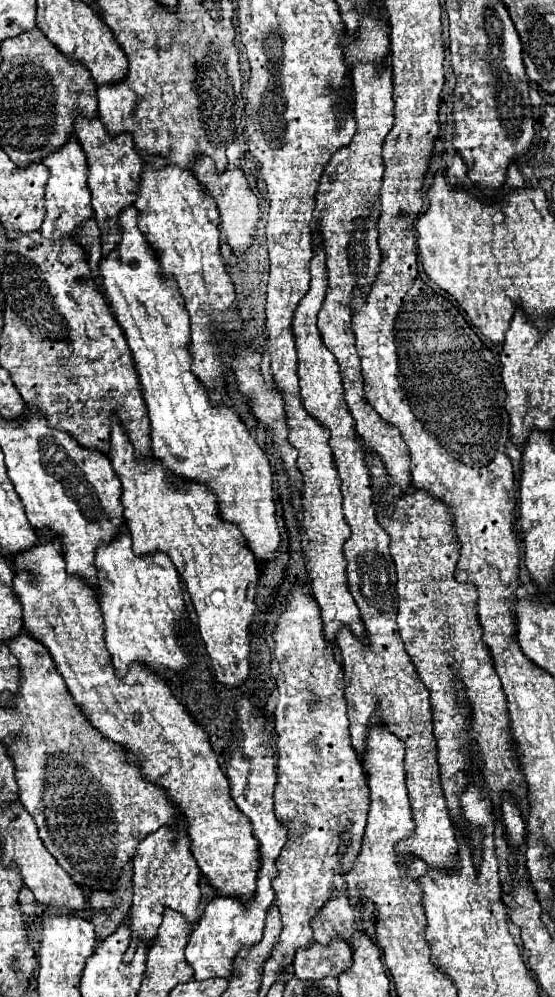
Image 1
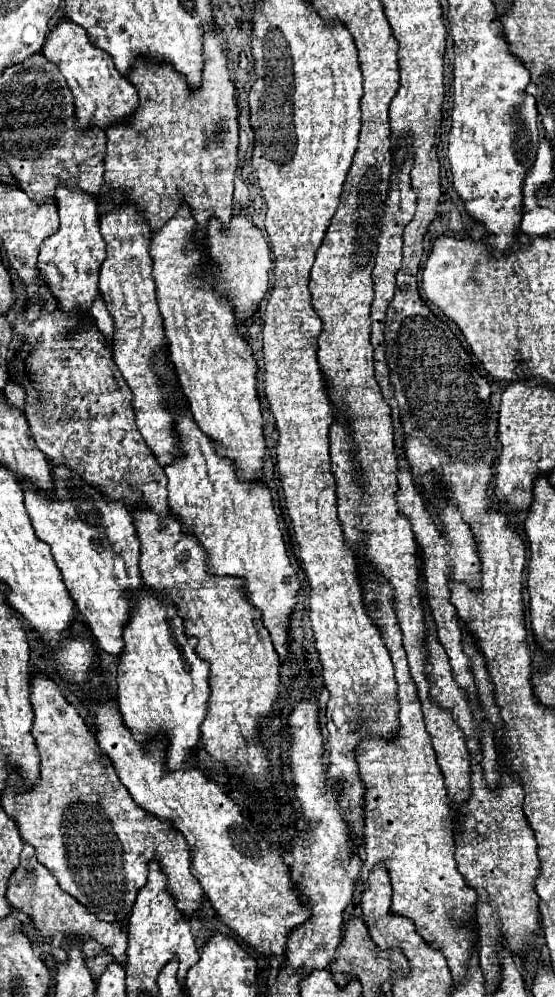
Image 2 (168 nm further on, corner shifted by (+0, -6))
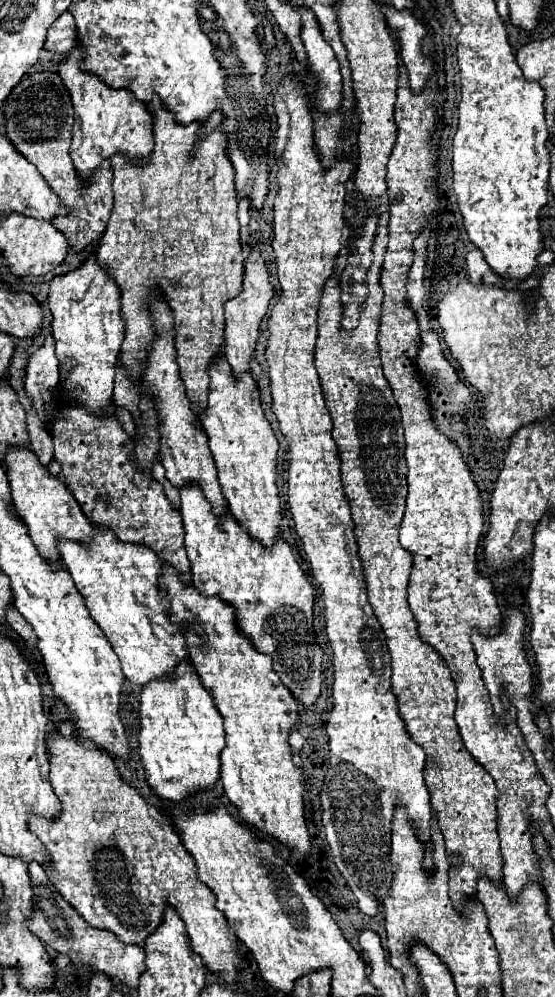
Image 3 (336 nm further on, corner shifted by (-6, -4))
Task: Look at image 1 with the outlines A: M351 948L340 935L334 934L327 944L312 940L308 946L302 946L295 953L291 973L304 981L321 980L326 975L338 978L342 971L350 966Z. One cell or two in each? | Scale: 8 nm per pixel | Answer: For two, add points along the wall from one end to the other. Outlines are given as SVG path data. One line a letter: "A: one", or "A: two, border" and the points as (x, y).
A: one

